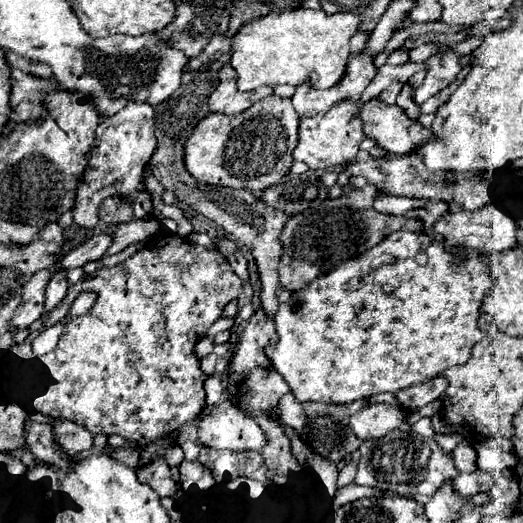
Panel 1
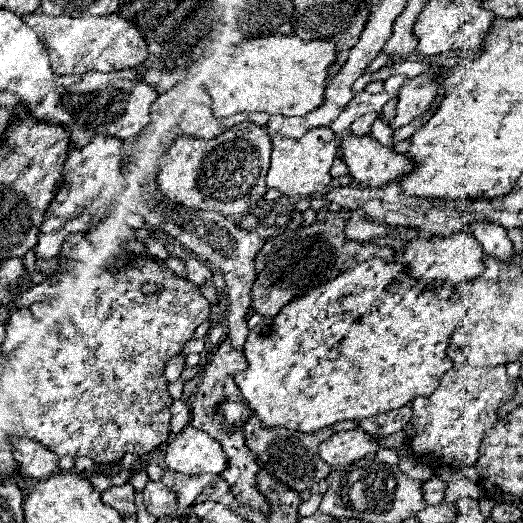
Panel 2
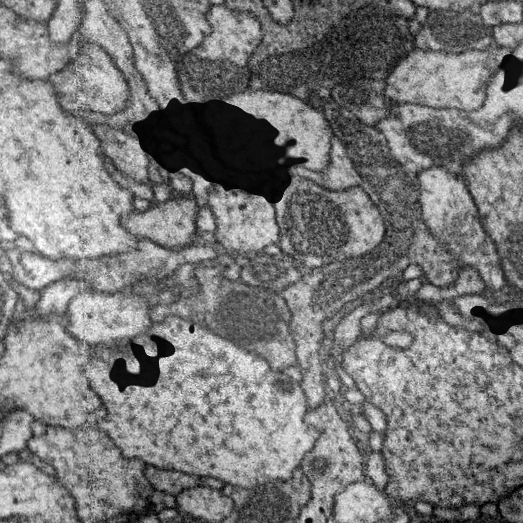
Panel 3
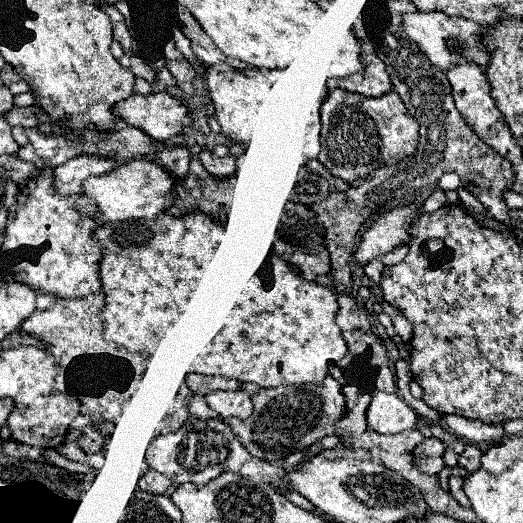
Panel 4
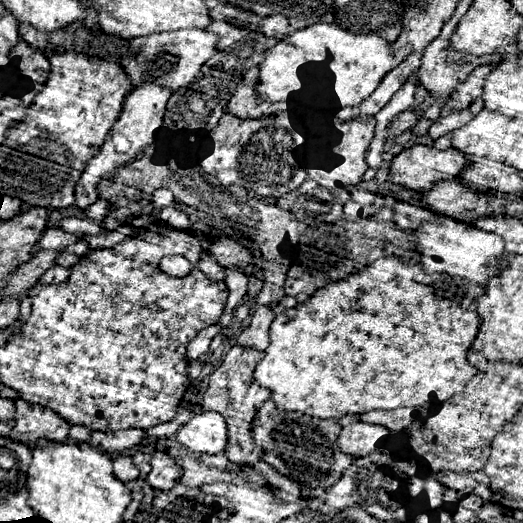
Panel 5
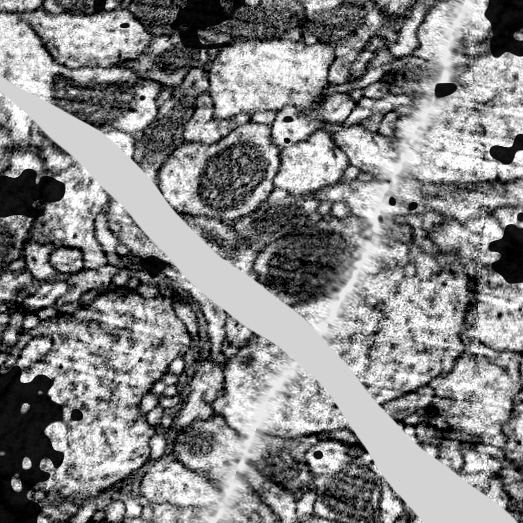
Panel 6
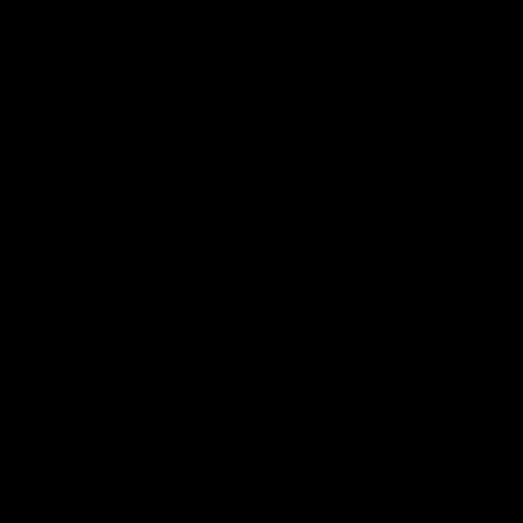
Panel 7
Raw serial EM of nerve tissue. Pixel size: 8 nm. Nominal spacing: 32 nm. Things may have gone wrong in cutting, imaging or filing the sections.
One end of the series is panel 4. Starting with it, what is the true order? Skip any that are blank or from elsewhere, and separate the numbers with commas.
4, 5, 3, 2, 1, 6

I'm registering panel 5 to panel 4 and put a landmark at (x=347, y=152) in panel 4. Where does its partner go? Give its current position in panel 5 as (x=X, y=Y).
(x=277, y=172)

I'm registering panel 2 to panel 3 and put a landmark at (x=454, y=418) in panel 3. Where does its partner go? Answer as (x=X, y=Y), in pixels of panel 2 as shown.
(x=97, y=370)

